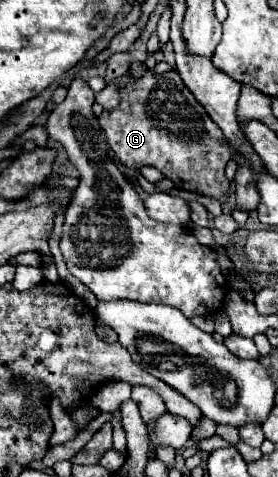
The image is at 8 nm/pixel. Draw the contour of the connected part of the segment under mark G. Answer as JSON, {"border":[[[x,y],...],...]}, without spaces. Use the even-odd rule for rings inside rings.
{"border":[[[175,70],[165,74],[145,72],[141,80],[129,80],[119,92],[121,104],[99,116],[107,142],[127,168],[153,166],[171,178],[181,190],[223,200],[229,192],[225,164],[233,158],[221,128],[207,116],[205,108],[187,90]]]}

